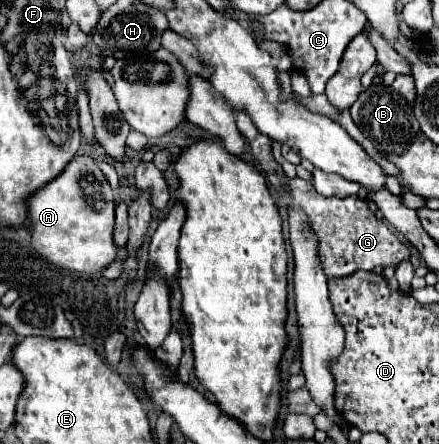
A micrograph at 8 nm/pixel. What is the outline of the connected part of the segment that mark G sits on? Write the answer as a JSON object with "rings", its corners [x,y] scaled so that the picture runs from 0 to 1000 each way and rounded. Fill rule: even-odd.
{"rings":[[[542,257],[538,279],[565,320],[574,351],[588,360],[588,369],[606,387],[624,432],[638,441],[642,459],[670,455],[692,473],[692,482],[702,491],[702,509],[724,541],[724,577],[729,577],[729,595],[733,595],[733,608],[743,622],[788,622],[811,608],[856,608],[856,604],[879,604],[879,599],[902,604],[911,590],[934,586],[929,554],[916,550],[875,500],[856,495],[856,486],[843,477],[843,468],[834,464],[834,455],[825,446],[815,446],[815,441],[784,446],[784,450],[779,446],[733,446],[729,437],[720,437],[711,410],[702,410],[683,396],[656,401],[647,392],[642,374],[620,351],[620,315],[606,311],[601,302],[588,302],[588,293],[579,288],[579,279],[569,275],[569,266],[560,257]]]}

